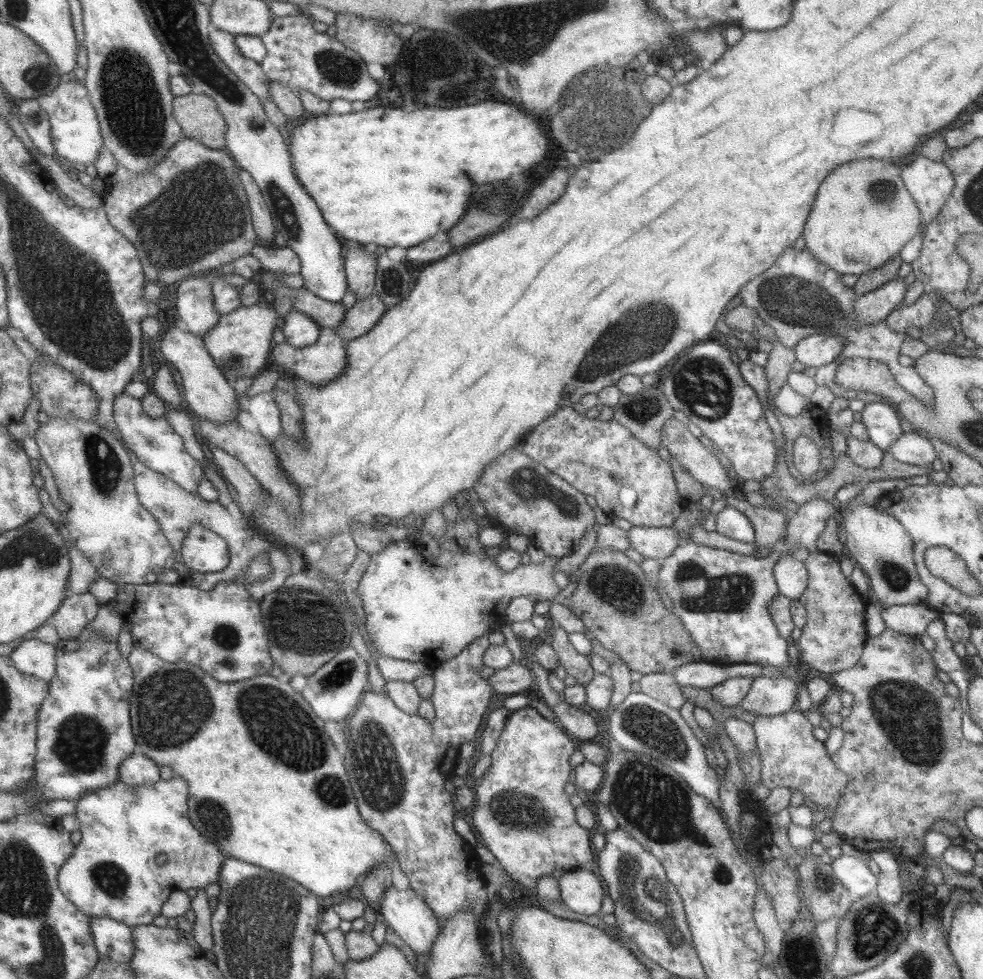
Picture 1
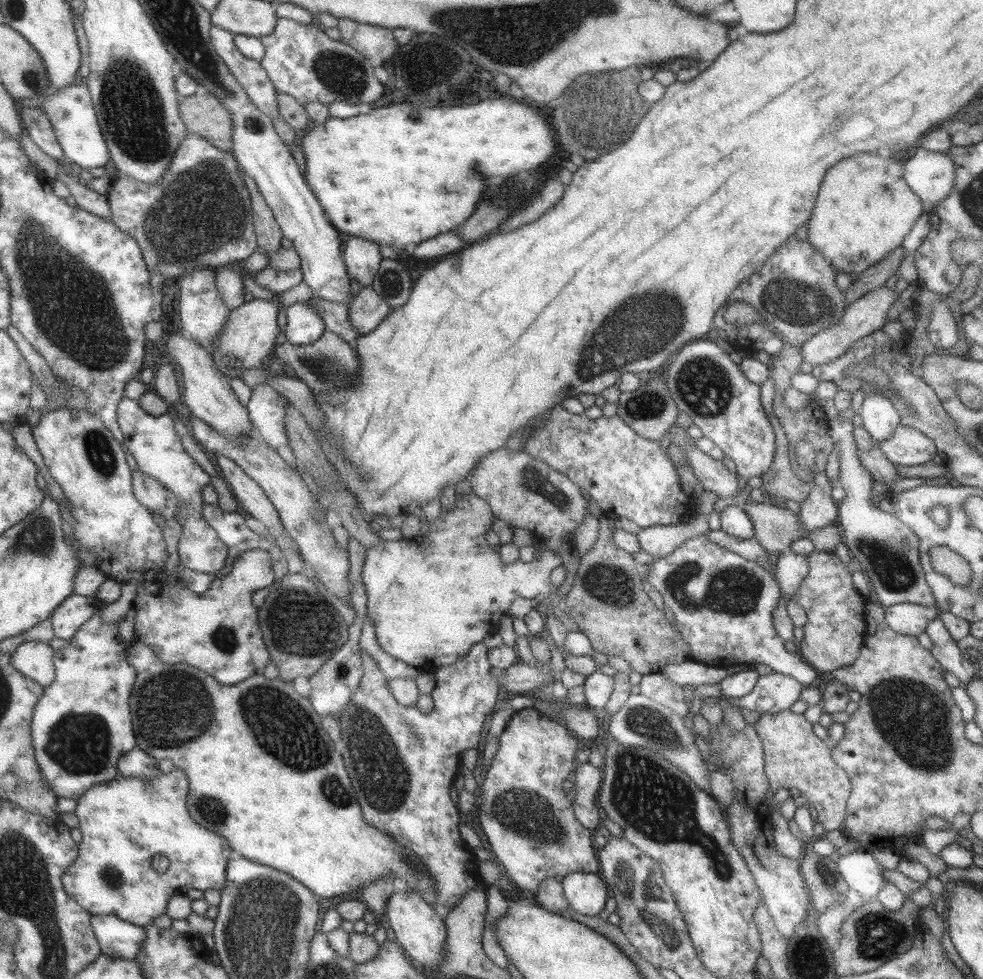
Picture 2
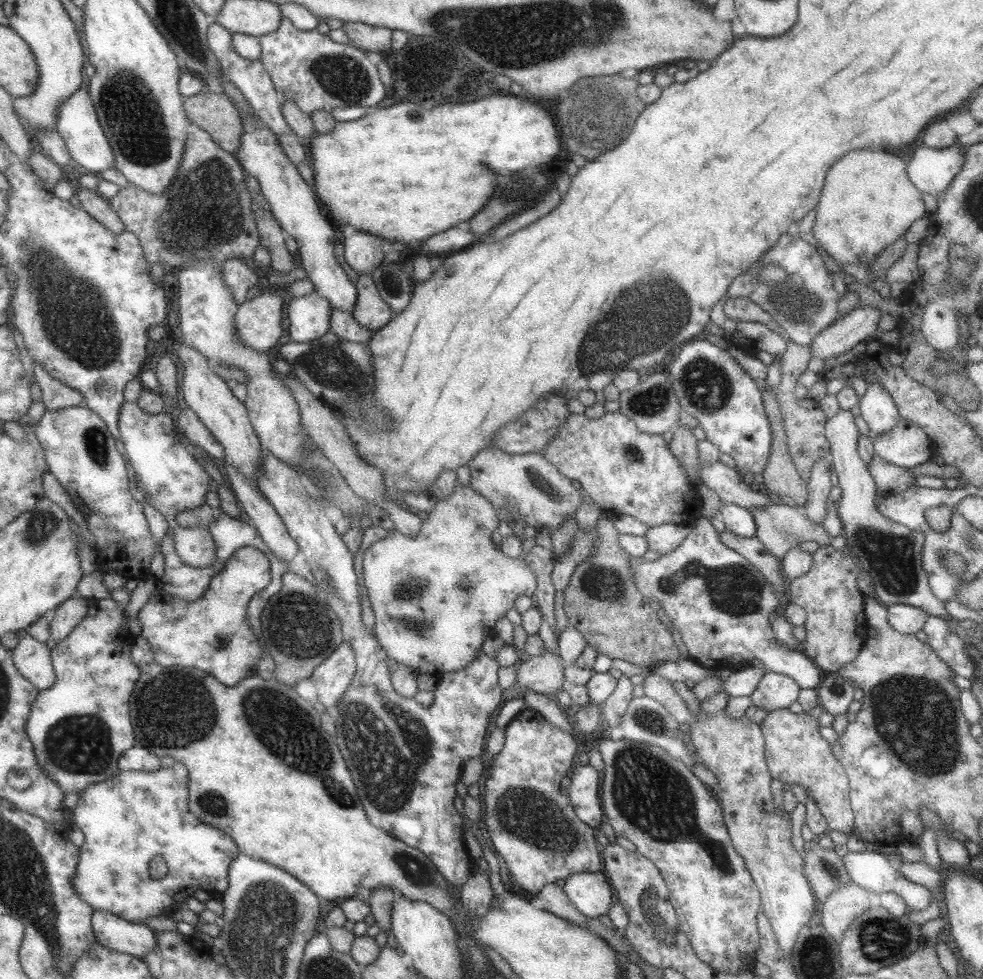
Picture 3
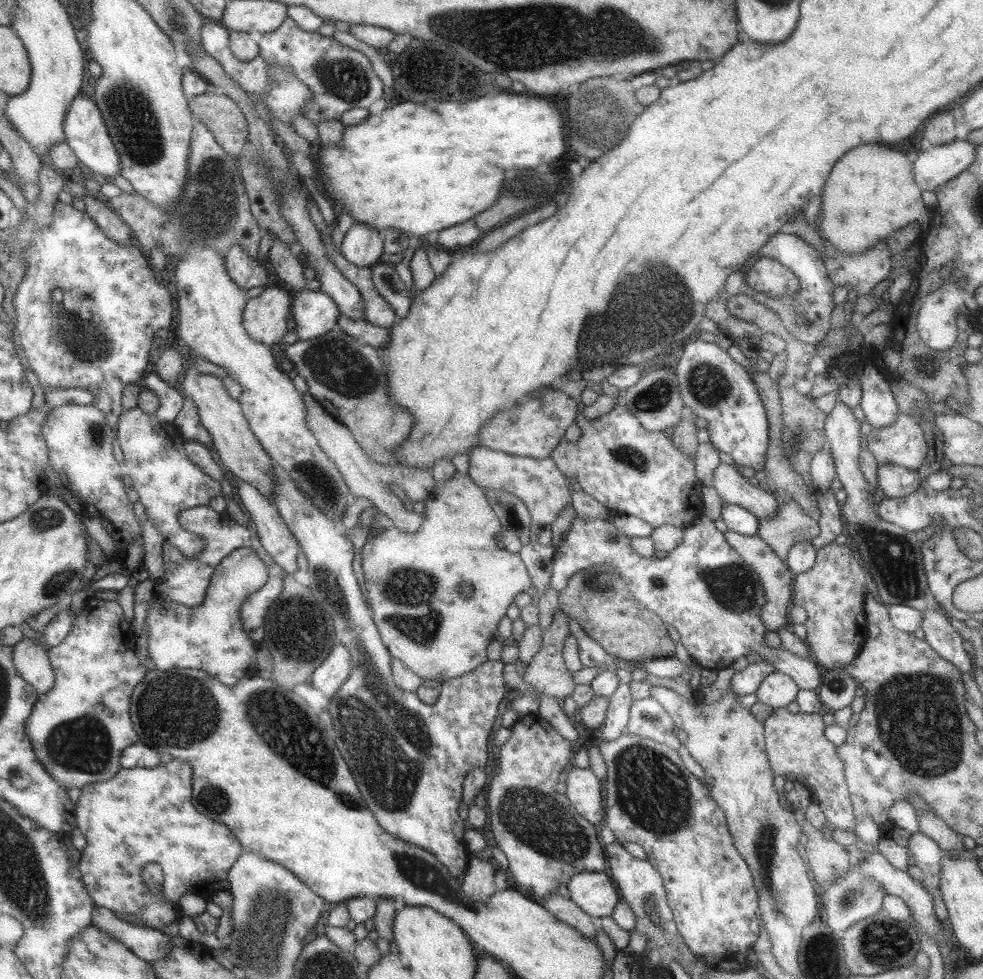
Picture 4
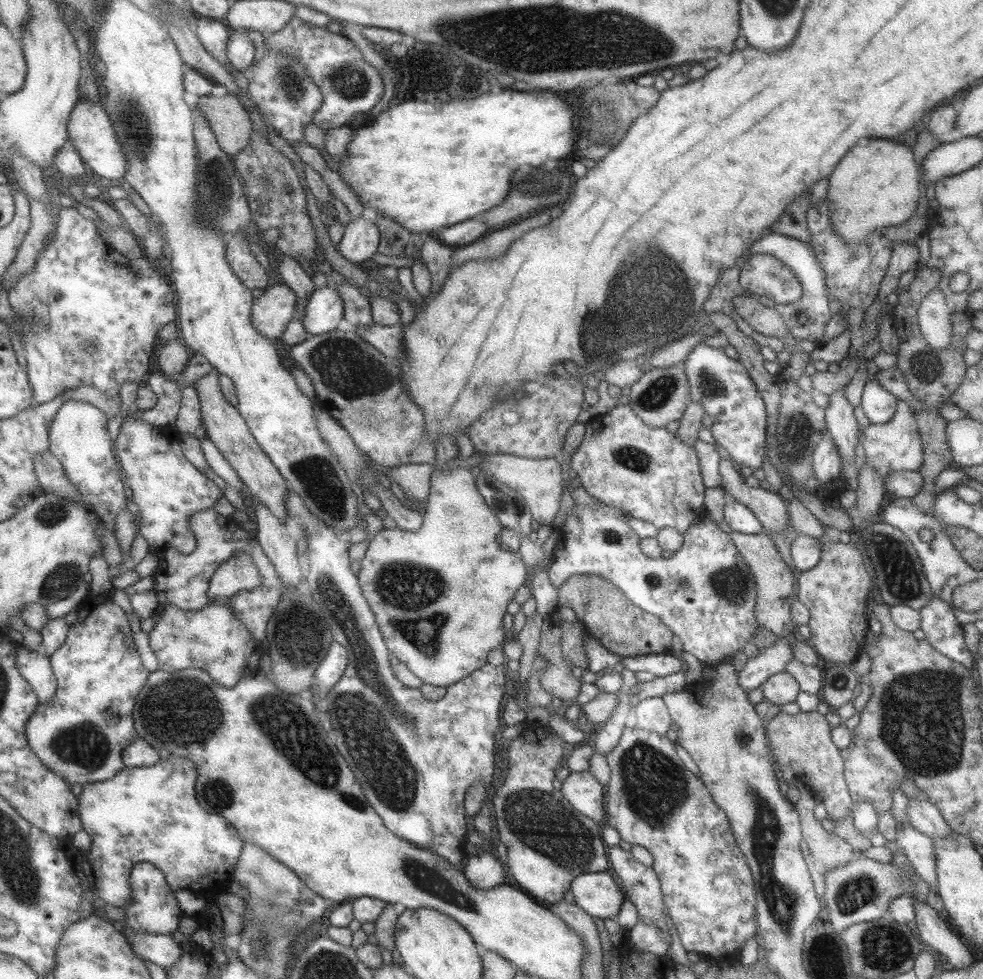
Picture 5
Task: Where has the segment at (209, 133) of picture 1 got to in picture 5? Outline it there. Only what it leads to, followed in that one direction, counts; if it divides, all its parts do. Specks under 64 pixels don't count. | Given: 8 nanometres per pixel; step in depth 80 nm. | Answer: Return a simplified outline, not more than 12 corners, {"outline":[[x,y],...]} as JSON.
{"outline":[[205,95],[196,107],[223,152],[233,156],[253,136],[236,96]]}

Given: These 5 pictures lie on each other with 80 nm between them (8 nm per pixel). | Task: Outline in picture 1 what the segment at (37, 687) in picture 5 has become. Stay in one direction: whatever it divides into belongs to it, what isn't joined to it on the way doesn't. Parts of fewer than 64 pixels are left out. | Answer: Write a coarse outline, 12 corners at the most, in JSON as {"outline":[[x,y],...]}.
{"outline":[[24,640],[10,655],[16,668],[52,682],[59,651]]}

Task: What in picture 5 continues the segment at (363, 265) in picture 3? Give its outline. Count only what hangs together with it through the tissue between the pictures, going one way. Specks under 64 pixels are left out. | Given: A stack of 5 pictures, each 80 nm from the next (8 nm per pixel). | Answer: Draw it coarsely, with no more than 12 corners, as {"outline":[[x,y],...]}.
{"outline":[[356,219],[336,244],[355,265],[369,260],[380,243],[374,222]]}

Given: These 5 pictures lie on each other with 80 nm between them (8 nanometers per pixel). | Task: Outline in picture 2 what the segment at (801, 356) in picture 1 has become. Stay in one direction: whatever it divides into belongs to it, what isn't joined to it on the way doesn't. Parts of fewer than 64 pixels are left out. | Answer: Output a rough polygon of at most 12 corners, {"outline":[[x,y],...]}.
{"outline":[[881,286],[845,307],[839,323],[799,347],[831,362],[883,327],[895,290]]}

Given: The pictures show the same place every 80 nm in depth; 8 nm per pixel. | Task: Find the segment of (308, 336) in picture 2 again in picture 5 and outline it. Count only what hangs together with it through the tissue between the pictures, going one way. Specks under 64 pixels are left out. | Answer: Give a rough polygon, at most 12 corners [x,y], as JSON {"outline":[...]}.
{"outline":[[334,287],[309,294],[301,317],[307,335],[336,330],[343,305]]}

